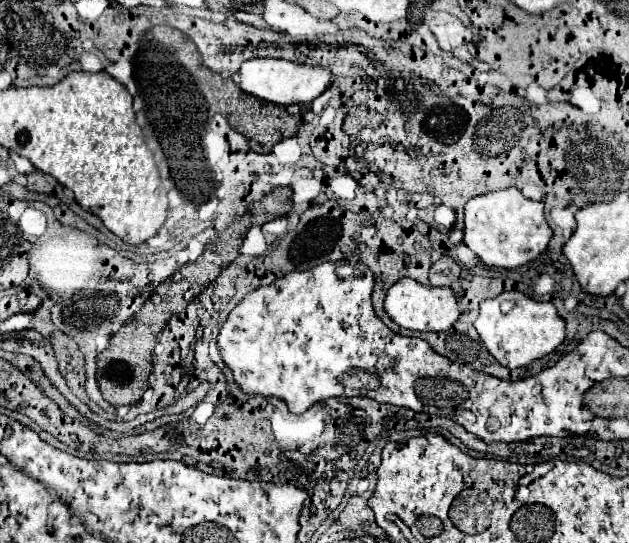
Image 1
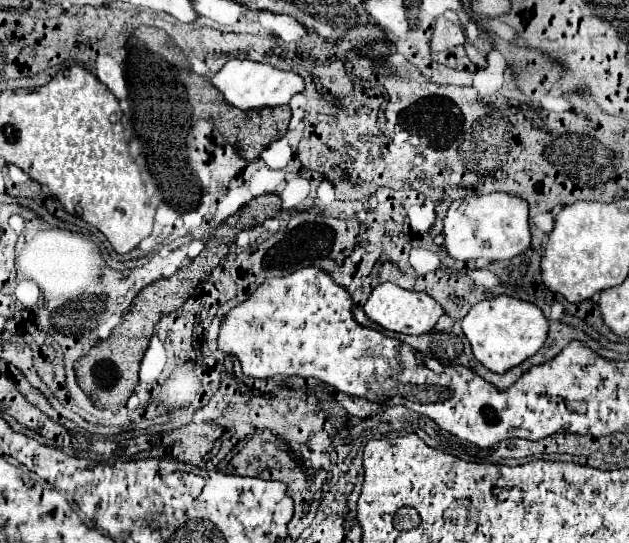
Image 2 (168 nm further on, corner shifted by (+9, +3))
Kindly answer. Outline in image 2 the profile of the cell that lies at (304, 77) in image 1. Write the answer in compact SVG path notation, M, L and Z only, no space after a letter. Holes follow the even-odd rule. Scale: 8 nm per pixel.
M229 59L213 77L211 85L223 93L225 101L241 111L261 109L261 107L277 107L289 103L295 93L303 91L303 79L291 71L279 71L265 63L255 63L249 59Z

